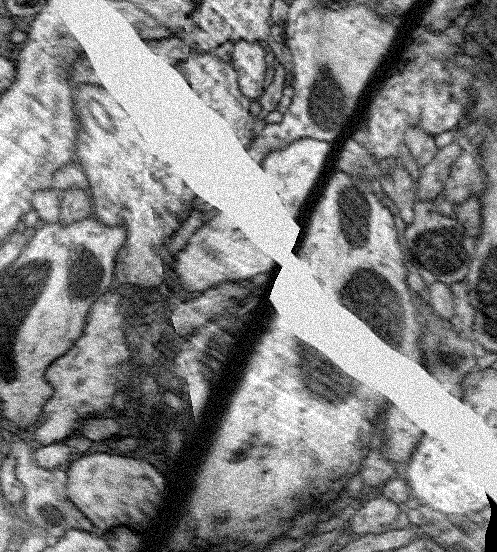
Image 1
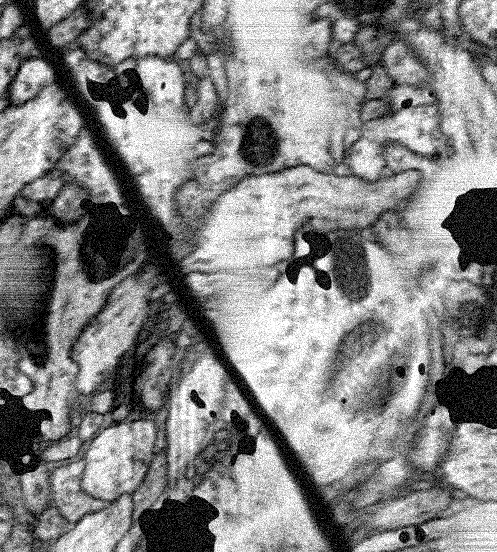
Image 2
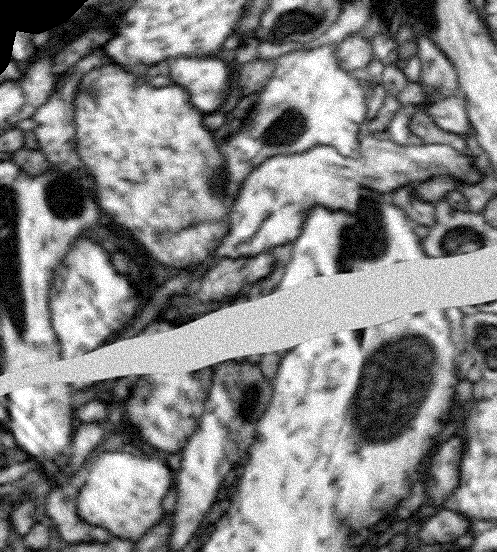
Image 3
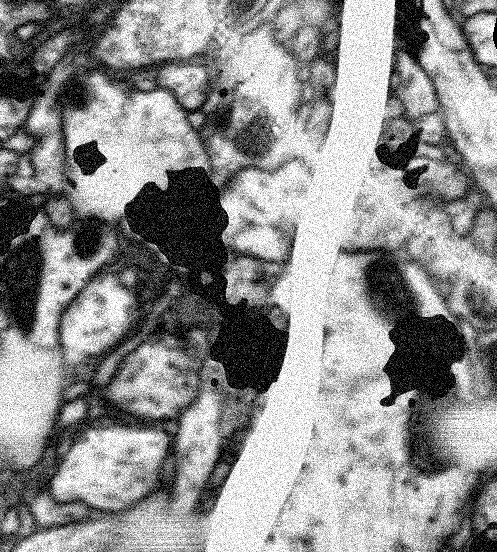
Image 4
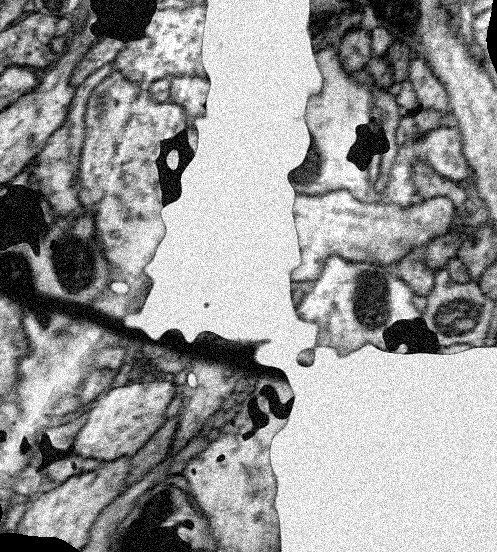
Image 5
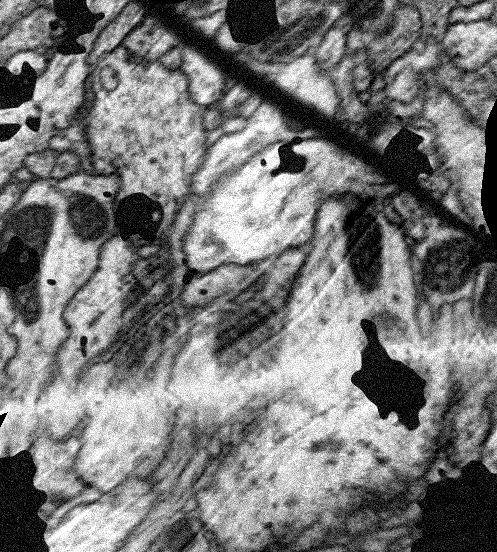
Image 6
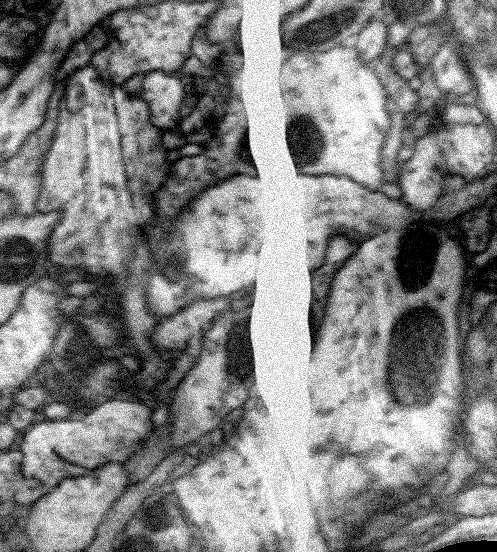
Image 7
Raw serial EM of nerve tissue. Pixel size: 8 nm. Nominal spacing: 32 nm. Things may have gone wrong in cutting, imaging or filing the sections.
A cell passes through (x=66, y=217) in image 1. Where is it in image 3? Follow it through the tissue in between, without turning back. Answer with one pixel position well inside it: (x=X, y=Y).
(x=33, y=162)

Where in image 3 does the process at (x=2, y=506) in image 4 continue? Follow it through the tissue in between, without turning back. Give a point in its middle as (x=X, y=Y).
(x=23, y=521)

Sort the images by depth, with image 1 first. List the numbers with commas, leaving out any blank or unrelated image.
1, 6, 7, 2, 5, 3, 4

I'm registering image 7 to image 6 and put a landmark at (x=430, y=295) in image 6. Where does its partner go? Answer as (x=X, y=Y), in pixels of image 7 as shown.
(x=477, y=294)

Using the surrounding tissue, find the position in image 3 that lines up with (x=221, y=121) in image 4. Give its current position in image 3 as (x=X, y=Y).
(x=243, y=123)

